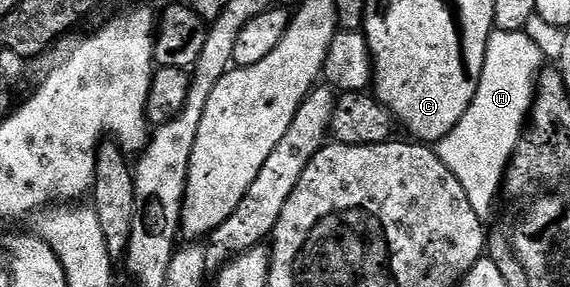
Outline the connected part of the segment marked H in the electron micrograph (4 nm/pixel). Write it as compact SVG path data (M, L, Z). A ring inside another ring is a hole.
M493 30L487 36L483 44L486 57L470 109L466 109L462 121L458 121L458 125L454 125L454 129L450 129L448 136L438 144L440 160L450 173L454 173L458 185L466 189L466 198L470 200L474 213L485 221L491 220L496 194L502 191L508 162L512 160L532 109L536 80L545 66L539 45L528 34L527 30Z

